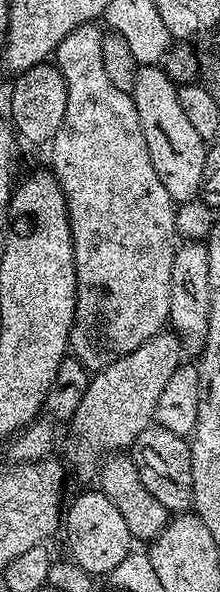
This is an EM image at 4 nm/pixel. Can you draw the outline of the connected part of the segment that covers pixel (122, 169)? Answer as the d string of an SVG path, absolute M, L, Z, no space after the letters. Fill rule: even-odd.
M90 24L75 28L62 42L57 45L55 65L67 84L67 112L63 112L63 124L59 124L59 132L53 138L52 174L57 177L59 184L65 193L67 208L69 209L69 223L71 224L71 236L73 237L73 251L75 252L75 276L77 277L77 299L75 300L75 320L69 337L69 350L72 357L78 358L85 369L90 372L105 370L115 360L127 356L127 352L135 352L139 344L143 344L149 338L162 333L163 327L169 321L169 305L171 304L171 268L173 267L173 252L179 235L175 216L177 206L173 197L159 184L159 176L155 176L155 168L151 164L151 156L147 152L147 140L143 136L143 128L139 124L139 112L135 112L133 95L128 90L115 88L107 71L103 69L103 40L105 34L100 30L100 25Z

